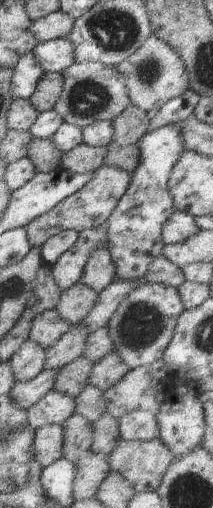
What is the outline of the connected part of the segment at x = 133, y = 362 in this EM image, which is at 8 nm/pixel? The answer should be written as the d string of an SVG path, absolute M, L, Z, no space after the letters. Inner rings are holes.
M144 280L138 282L135 290L118 306L114 315L110 317L108 324L110 337L114 342L114 350L128 366L128 369L136 369L163 359L164 350L170 345L178 318L184 310L178 290L159 283L146 283Z

